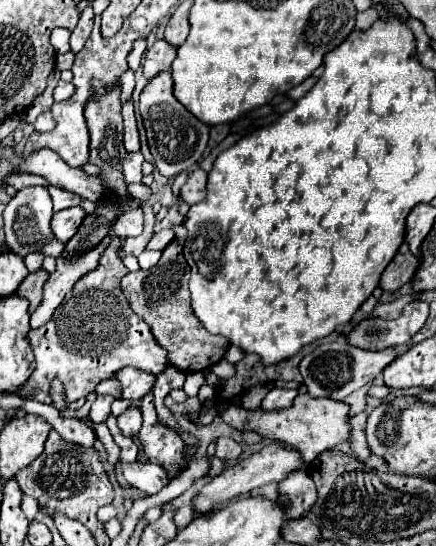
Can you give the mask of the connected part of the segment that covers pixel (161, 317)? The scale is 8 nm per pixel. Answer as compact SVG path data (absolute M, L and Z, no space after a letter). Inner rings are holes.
M174 239L164 249L156 267L152 267L150 271L140 269L136 273L128 273L122 279L120 287L122 287L122 293L126 295L130 307L134 309L134 313L142 321L148 323L158 345L162 349L166 349L170 363L174 367L178 367L180 371L196 373L196 371L212 367L220 359L224 359L224 353L228 349L228 341L222 335L212 335L210 331L206 331L192 313L190 291L188 291L190 269L188 269L184 255L182 255L182 247L184 247L184 243Z

